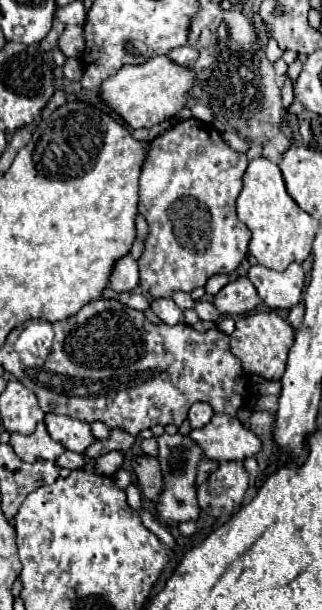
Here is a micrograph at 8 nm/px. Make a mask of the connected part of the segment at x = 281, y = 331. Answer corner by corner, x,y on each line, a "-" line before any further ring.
275,311
251,313
235,323
235,331
231,333
231,353
241,359
249,375
263,375
265,379
281,379
293,337
295,337
293,327

